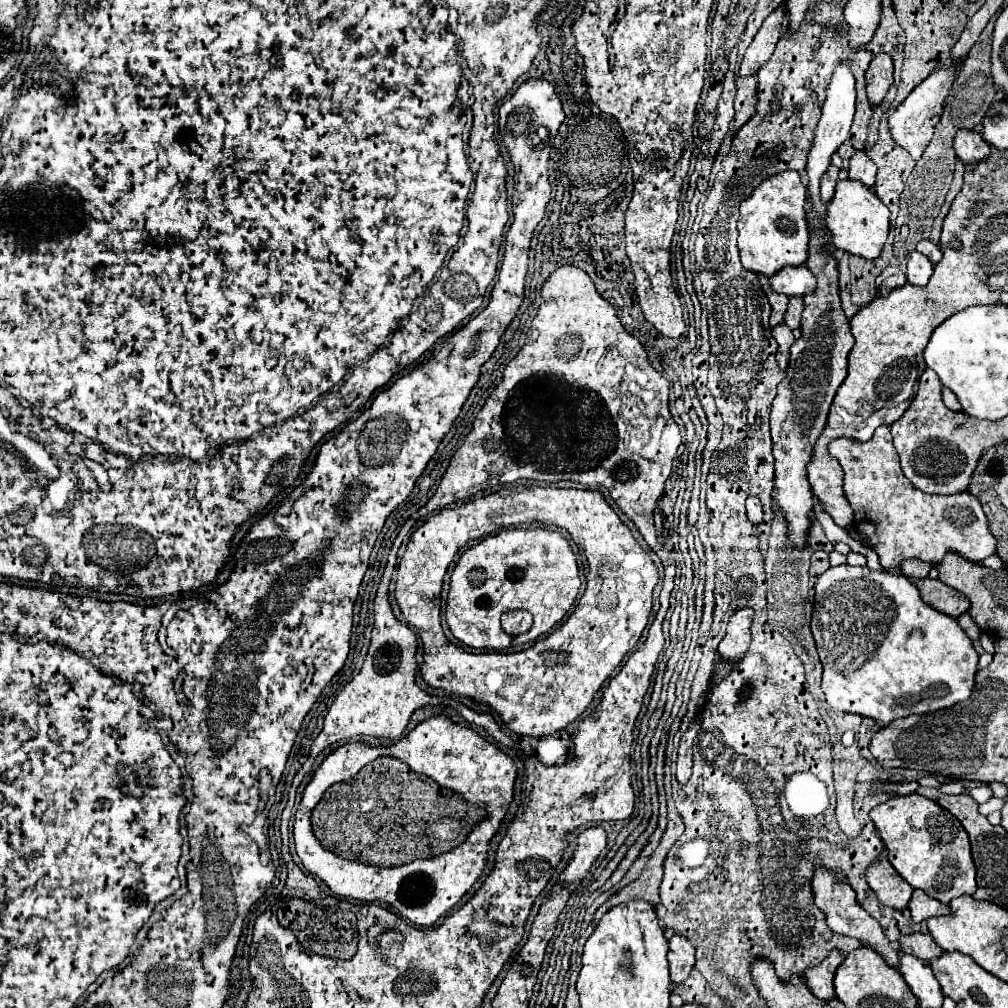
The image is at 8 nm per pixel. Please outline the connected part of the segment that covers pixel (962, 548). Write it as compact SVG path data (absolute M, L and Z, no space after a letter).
M886 425L878 427L874 431L874 437L866 443L834 439L830 443L830 453L840 461L844 469L844 495L854 511L854 527L862 543L866 543L870 549L876 551L882 567L896 569L906 559L920 559L930 565L938 565L942 563L942 557L946 555L946 551L958 553L960 557L972 563L996 553L996 539L990 535L986 515L982 511L980 501L974 495L970 495L968 491L962 491L956 495L928 495L914 489L914 485L910 485L910 481L904 477L900 469L900 461L892 445L890 427Z

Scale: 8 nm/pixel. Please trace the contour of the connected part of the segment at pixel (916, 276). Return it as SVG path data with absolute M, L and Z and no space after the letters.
M914 251L910 255L910 261L908 261L908 269L906 269L906 275L908 275L908 283L912 285L920 285L924 287L932 275L932 269L934 265L918 251Z

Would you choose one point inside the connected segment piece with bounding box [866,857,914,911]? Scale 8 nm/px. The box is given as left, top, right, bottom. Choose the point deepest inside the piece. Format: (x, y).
(892, 890)

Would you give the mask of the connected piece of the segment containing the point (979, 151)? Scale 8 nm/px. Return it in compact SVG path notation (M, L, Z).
M976 131L958 133L958 137L954 139L954 151L964 163L980 163L990 155L990 147Z

